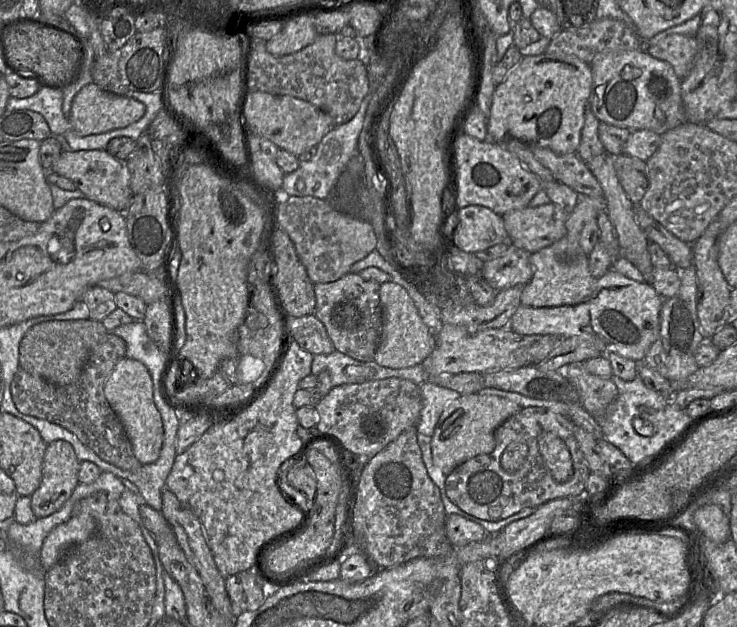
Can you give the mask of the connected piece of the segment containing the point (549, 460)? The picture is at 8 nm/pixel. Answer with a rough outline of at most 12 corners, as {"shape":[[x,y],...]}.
{"shape":[[552,432],[537,443],[553,478],[573,475],[566,443]]}

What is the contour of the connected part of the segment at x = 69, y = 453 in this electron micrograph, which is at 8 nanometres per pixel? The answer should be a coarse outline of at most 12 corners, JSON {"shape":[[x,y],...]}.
{"shape":[[69,442],[47,444],[41,483],[31,495],[37,518],[58,511],[79,484]]}

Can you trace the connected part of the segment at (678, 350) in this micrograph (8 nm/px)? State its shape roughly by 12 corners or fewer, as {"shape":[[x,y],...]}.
{"shape":[[694,265],[676,268],[644,363],[669,381],[698,368]]}

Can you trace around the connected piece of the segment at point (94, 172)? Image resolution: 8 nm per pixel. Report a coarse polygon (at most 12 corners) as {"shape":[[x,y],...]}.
{"shape":[[62,151],[50,171],[119,212],[134,195],[125,161]]}

